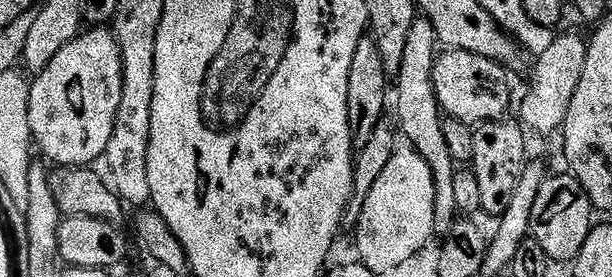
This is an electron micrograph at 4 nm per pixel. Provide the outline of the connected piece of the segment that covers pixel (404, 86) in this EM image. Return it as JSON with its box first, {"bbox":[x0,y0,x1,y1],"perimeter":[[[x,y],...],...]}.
{"bbox":[393,16,459,239],"perimeter":[[[416,16],[413,27],[409,27],[409,39],[405,39],[405,56],[401,59],[401,71],[393,85],[393,109],[399,112],[398,128],[408,137],[412,148],[429,163],[434,179],[433,235],[442,239],[451,233],[459,217],[454,196],[454,178],[457,164],[453,159],[443,130],[444,114],[439,108],[437,91],[433,87],[433,67],[440,52],[439,36],[431,20]]]}

